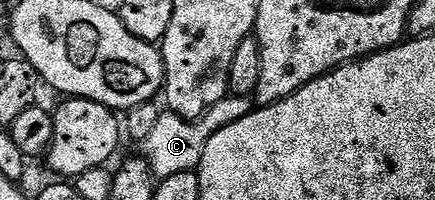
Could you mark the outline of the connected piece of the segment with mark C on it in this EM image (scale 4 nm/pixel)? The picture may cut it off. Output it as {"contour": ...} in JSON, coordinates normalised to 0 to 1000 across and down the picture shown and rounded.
{"contour":[[[524,470],[490,545],[480,545],[460,595],[418,595],[407,560],[384,545],[361,585],[361,625],[343,665],[338,695],[326,700],[326,770],[347,835],[347,865],[359,900],[398,885],[398,865],[448,855],[462,805],[462,765],[471,765],[471,725],[480,725],[480,685],[490,665],[508,665],[517,625],[536,625],[536,605],[554,605],[577,555],[589,550],[591,520],[575,475]]]}

